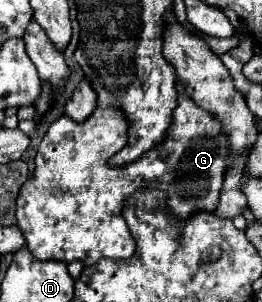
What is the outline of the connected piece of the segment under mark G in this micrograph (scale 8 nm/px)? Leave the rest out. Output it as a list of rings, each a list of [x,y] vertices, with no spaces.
[[[183,82],[179,84],[179,106],[173,112],[171,128],[161,146],[155,146],[139,160],[125,166],[109,166],[109,158],[119,152],[127,144],[129,122],[119,108],[97,108],[87,120],[75,122],[69,116],[57,118],[47,134],[43,136],[37,156],[35,156],[35,172],[21,186],[17,198],[17,226],[25,236],[27,248],[33,252],[37,260],[59,260],[73,262],[81,260],[85,266],[97,264],[101,258],[131,258],[135,252],[135,240],[123,220],[123,208],[127,198],[141,188],[157,188],[167,194],[165,204],[173,216],[179,220],[187,220],[197,212],[215,212],[219,204],[219,194],[223,188],[223,174],[227,170],[229,156],[229,140],[223,124],[211,116],[211,112],[201,110],[185,92]]]

